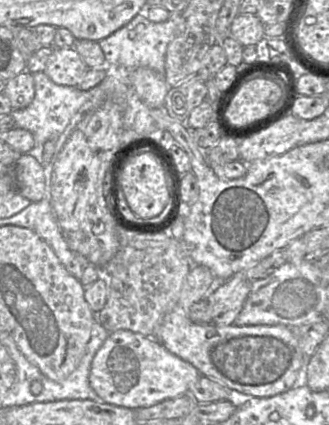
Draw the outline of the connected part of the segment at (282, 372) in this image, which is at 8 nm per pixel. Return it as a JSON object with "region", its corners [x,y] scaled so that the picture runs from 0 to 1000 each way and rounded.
{"region":[[[538,715],[498,744],[462,795],[483,802],[529,835],[581,854],[611,885],[720,920],[736,932],[830,934],[933,906],[933,864],[942,840],[921,828],[891,776],[869,767],[602,762],[578,751],[578,727],[565,734],[550,718]]]}

